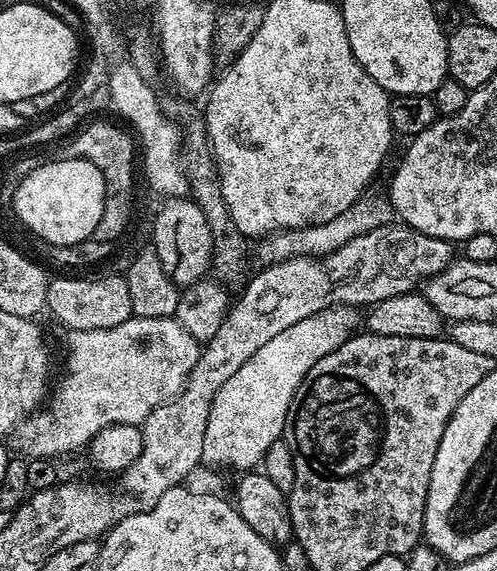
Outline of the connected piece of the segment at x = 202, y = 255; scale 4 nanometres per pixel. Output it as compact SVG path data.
M192 198L165 199L162 204L153 219L151 246L159 261L163 261L167 277L171 277L178 288L184 289L210 274L213 262L211 229L207 229L207 217L203 217L203 209L199 209Z

